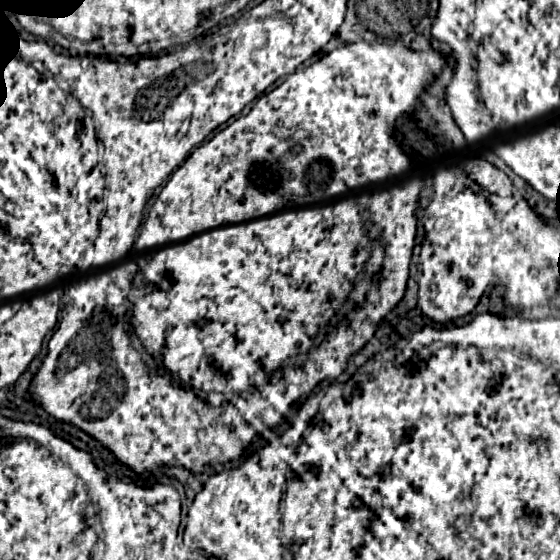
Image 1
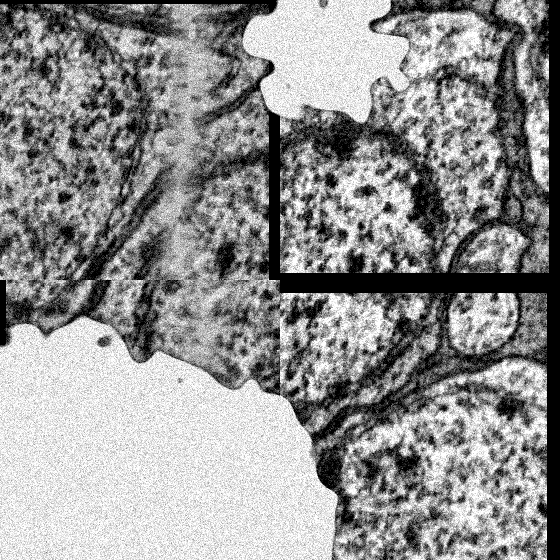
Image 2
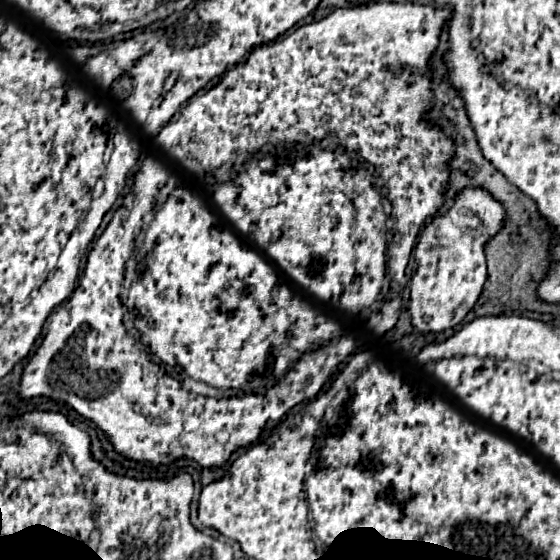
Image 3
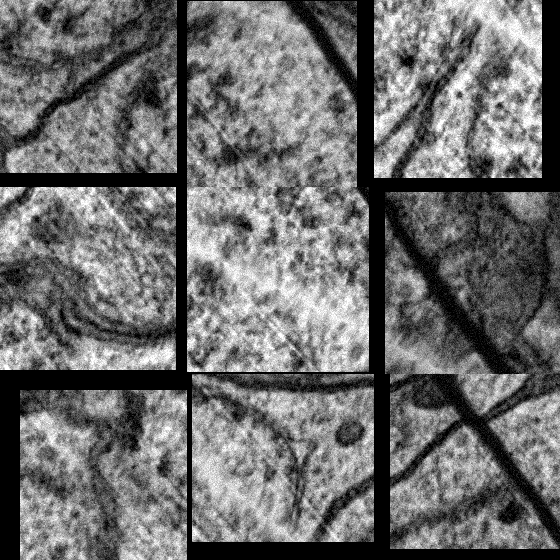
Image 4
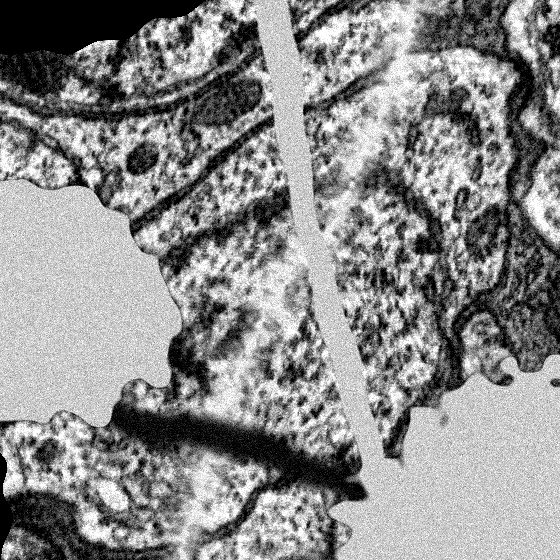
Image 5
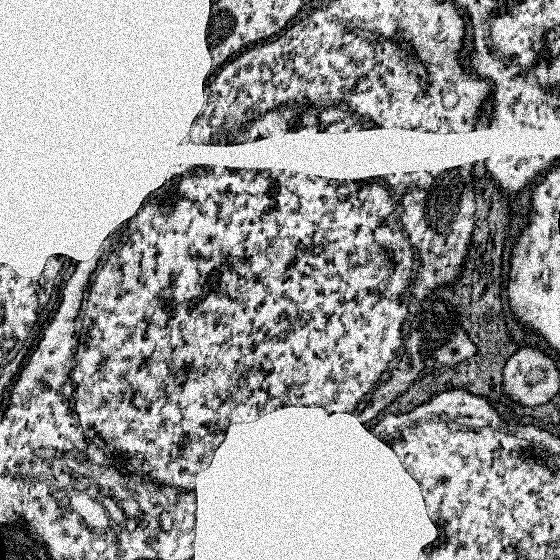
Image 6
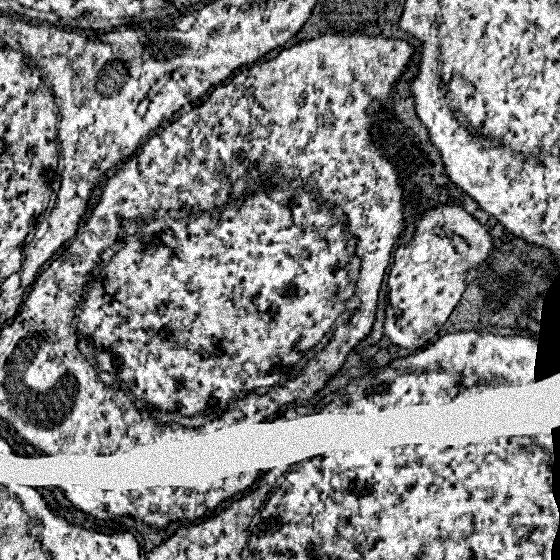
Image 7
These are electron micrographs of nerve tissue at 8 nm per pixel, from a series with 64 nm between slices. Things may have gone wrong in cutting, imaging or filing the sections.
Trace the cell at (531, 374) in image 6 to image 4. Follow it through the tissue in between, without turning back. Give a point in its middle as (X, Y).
(559, 347)

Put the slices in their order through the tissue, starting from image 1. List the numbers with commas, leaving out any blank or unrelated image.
1, 7, 3, 2, 4, 5, 6

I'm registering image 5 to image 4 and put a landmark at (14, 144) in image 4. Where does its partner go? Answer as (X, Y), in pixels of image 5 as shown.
(210, 535)

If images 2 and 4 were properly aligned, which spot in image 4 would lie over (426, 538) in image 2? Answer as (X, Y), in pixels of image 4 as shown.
(243, 155)

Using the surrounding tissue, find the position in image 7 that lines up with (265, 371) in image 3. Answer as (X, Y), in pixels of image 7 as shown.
(205, 412)

